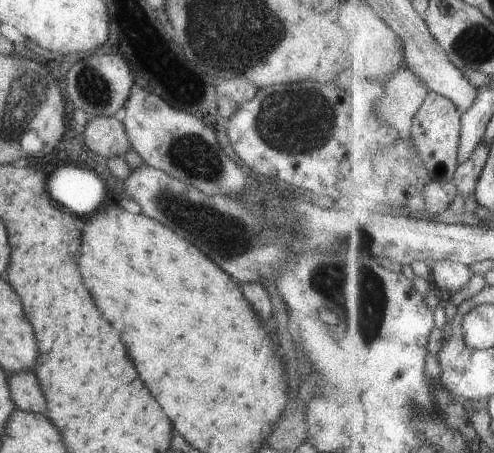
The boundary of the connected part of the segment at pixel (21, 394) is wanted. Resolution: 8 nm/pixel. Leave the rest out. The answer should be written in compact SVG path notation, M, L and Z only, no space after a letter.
M16 372L12 374L12 378L8 376L8 384L10 384L10 396L16 406L20 404L20 410L46 412L44 394L40 390L34 372Z

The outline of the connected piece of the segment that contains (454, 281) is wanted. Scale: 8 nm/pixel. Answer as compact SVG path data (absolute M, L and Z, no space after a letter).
M444 259L434 264L433 275L442 295L447 296L466 288L472 280L473 270L470 265Z

